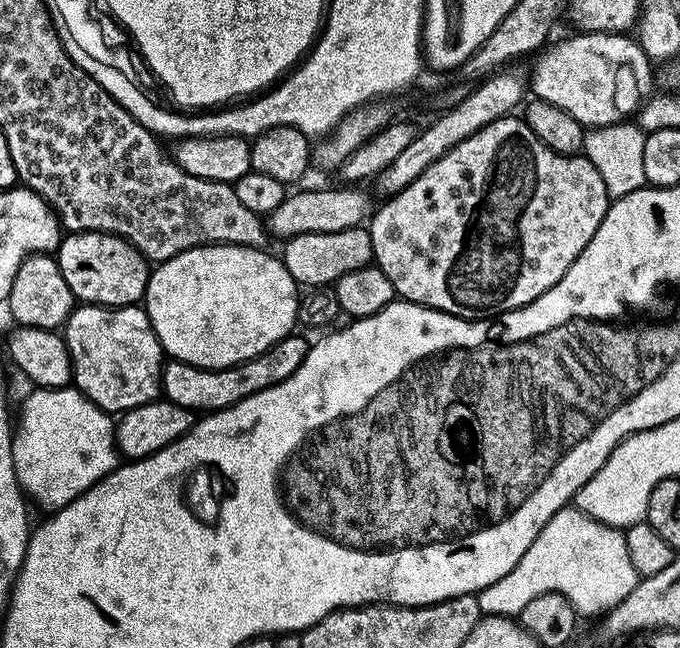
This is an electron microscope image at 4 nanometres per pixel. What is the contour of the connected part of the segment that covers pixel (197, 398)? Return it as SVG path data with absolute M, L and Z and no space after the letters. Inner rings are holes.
M293 334L270 350L266 350L266 354L240 364L237 368L223 368L221 372L209 372L189 364L172 362L164 369L162 392L172 404L187 408L193 414L221 412L246 398L254 398L254 394L262 394L262 390L270 390L286 382L286 378L298 374L298 370L302 370L302 362L306 362L309 347L309 341L304 341L300 334Z

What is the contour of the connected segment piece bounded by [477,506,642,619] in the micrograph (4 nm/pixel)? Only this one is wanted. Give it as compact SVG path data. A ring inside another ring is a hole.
M569 506L547 523L522 562L506 578L479 593L477 600L483 615L516 618L530 602L556 592L570 600L577 615L584 619L617 608L637 589L641 579L629 556L627 535Z

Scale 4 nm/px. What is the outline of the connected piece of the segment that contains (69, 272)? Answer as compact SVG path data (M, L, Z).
M101 232L68 234L60 241L56 259L64 280L70 286L76 300L83 305L135 307L147 297L151 265L135 246L122 238Z

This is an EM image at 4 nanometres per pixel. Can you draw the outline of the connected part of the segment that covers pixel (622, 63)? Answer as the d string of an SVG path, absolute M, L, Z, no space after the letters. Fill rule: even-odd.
M589 32L547 47L537 57L532 80L530 76L531 93L533 90L537 99L566 110L588 130L629 121L644 100L640 74L646 80L652 76L651 60L639 43L630 39L623 33Z

